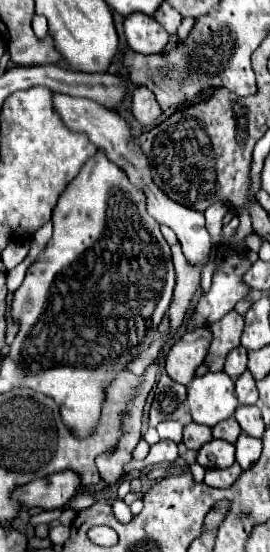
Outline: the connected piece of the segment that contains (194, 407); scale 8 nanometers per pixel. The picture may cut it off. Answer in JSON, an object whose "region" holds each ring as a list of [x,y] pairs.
{"region":[[[224,371],[194,377],[188,387],[188,407],[196,423],[210,427],[232,417],[238,407],[234,379]]]}

